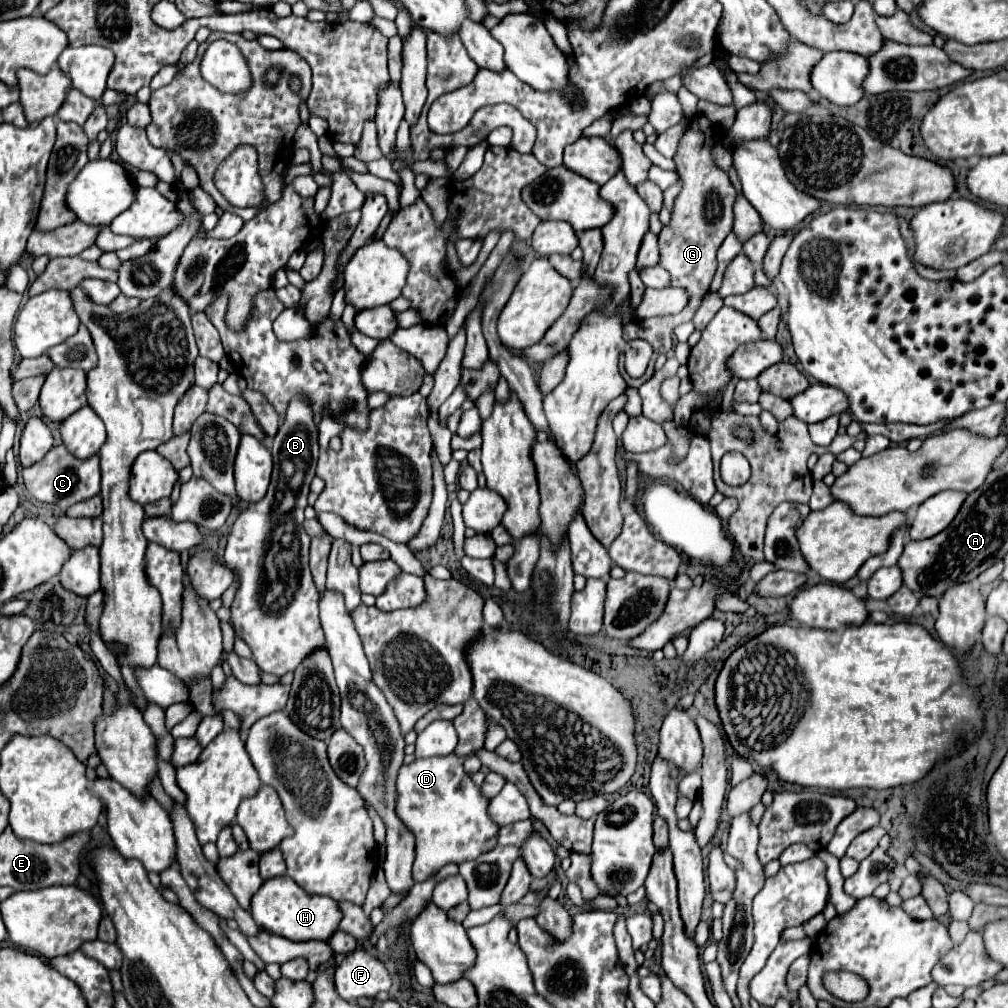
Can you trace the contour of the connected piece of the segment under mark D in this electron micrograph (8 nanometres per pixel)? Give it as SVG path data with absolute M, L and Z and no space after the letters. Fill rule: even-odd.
M452 755L446 757L428 757L428 759L414 759L410 765L402 765L396 777L396 813L400 815L400 821L414 833L416 839L416 859L412 877L414 881L422 883L428 877L432 877L436 871L440 871L448 863L464 863L470 859L480 857L482 853L488 853L498 843L498 831L500 825L494 823L488 815L488 803L490 799L482 795L482 789L476 787L470 779L470 775L462 767L464 759Z

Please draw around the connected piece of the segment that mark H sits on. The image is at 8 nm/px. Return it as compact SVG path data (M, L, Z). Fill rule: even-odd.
M288 875L264 881L250 901L250 913L254 915L258 927L264 927L272 933L286 935L288 939L298 941L312 941L312 939L328 941L330 935L338 929L342 917L338 911L338 903L334 903L330 897L324 895L308 895Z

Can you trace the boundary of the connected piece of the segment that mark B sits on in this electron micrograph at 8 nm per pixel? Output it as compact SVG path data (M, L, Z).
M302 393L294 395L288 403L286 415L272 441L272 459L274 471L268 493L258 503L252 503L238 515L226 543L224 565L240 575L240 587L232 603L232 627L236 629L238 637L242 637L252 649L258 667L264 673L274 673L282 677L284 673L294 671L306 657L326 645L324 631L318 619L318 589L308 569L310 537L302 525L306 497L310 491L310 483L316 475L314 471L318 461L318 425L314 423L312 405Z

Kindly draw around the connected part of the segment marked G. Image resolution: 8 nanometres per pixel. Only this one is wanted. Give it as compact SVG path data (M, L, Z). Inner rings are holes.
M696 117L686 135L682 137L682 147L678 147L676 153L676 167L678 173L684 181L684 187L680 195L674 199L670 223L662 227L658 235L658 247L660 247L660 261L658 265L664 267L670 273L670 287L682 287L688 291L688 305L678 313L678 315L668 315L668 317L652 317L652 319L636 319L624 323L624 339L644 339L654 347L652 361L648 365L648 371L640 379L632 379L626 369L624 369L624 355L620 357L620 373L628 387L640 387L654 375L654 361L658 355L668 353L672 349L672 331L676 325L686 323L692 319L694 311L698 309L698 303L702 295L710 287L710 279L714 277L716 271L716 251L726 239L726 235L732 229L734 213L732 205L736 199L736 189L732 187L728 175L720 171L714 161L712 161L712 147L716 141L720 141L722 131L718 125L708 121L706 117Z

